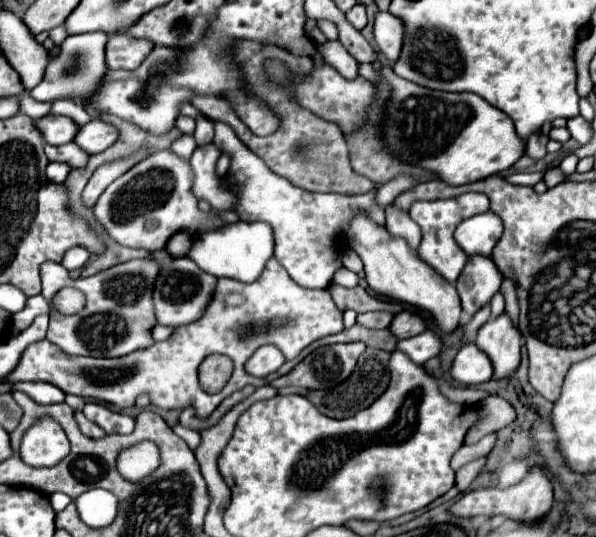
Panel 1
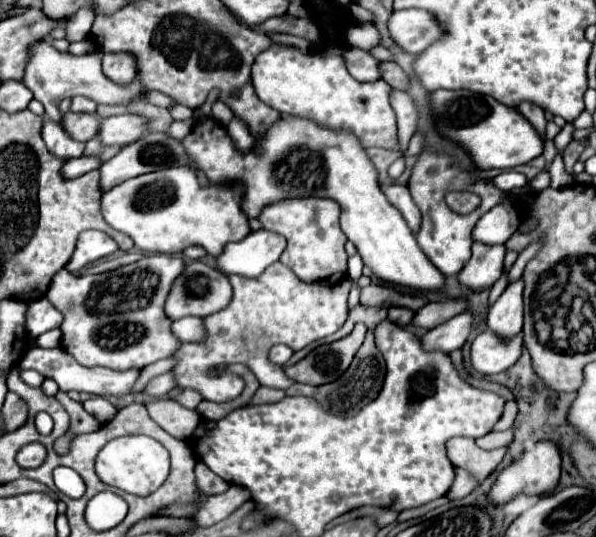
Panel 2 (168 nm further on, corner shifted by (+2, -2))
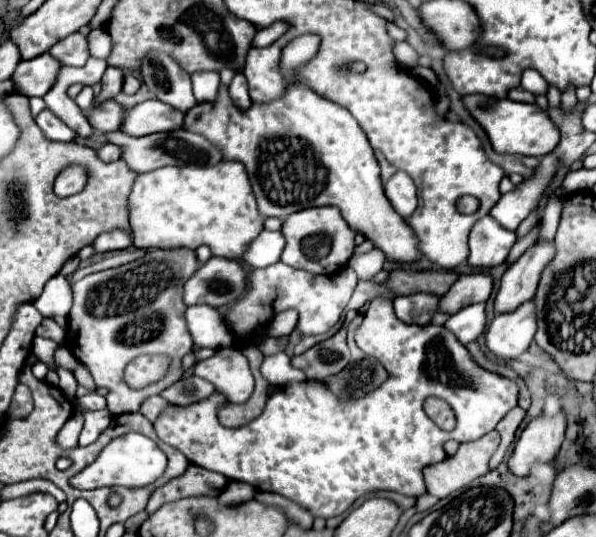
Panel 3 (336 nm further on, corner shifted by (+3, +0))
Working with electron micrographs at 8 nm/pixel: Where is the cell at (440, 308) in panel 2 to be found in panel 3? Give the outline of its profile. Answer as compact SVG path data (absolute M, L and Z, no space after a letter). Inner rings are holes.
M472 272L472 274L462 274L456 284L442 296L440 300L440 310L454 314L464 306L476 304L476 302L486 302L492 294L492 276L484 272Z

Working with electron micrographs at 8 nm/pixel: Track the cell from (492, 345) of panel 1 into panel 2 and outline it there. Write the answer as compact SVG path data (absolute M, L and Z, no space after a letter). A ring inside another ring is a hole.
M517 280L505 288L487 316L487 330L501 340L515 338L523 326L523 282Z

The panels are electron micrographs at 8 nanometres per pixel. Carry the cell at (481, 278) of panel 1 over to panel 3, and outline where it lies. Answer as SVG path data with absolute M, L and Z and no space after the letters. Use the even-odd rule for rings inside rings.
M492 216L480 218L470 232L470 256L468 262L474 268L492 268L506 260L512 244L516 242L516 234L496 224Z

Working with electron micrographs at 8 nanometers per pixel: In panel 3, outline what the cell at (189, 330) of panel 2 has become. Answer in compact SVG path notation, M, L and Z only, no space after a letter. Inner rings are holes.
M196 304L186 310L188 330L200 348L222 348L234 342L234 334L224 326L222 316L208 304Z

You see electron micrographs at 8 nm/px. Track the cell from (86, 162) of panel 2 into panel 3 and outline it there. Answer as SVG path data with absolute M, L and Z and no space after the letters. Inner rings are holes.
M106 144L104 148L100 148L98 150L98 154L100 154L100 158L102 160L108 160L108 162L114 162L114 160L118 160L122 154L122 148L118 148L116 144Z

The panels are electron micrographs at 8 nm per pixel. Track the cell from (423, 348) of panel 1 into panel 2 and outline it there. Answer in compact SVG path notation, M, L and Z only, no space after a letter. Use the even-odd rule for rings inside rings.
M463 312L453 316L451 320L439 324L437 328L429 330L421 338L421 346L425 352L453 352L461 348L469 336L469 326L471 326L471 314Z

